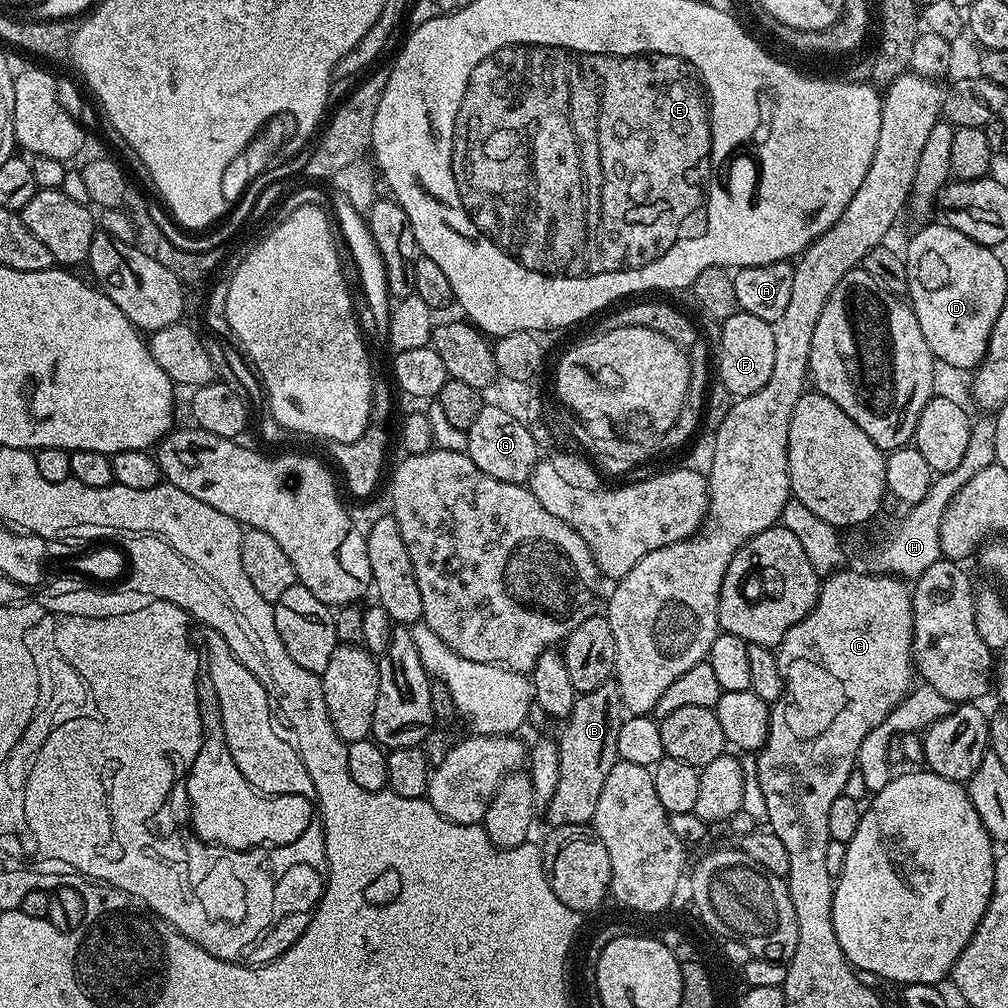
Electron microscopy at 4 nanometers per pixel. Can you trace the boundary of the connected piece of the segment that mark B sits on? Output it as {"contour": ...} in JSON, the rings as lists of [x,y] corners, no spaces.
{"contour":[[[615,679],[606,681],[598,690],[577,695],[574,710],[563,721],[564,728],[558,735],[560,745],[560,766],[558,769],[558,787],[554,798],[550,798],[546,815],[549,825],[561,828],[571,824],[591,825],[594,810],[598,810],[598,797],[602,794],[602,785],[606,783],[606,774],[616,765],[618,730],[622,719],[620,691]]]}

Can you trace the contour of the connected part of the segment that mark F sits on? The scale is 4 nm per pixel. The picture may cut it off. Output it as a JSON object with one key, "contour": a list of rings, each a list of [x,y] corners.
{"contour":[[[737,310],[719,325],[720,349],[714,352],[714,368],[720,371],[719,383],[730,390],[734,398],[749,396],[766,386],[770,373],[774,371],[774,330],[772,325],[754,314]]]}

